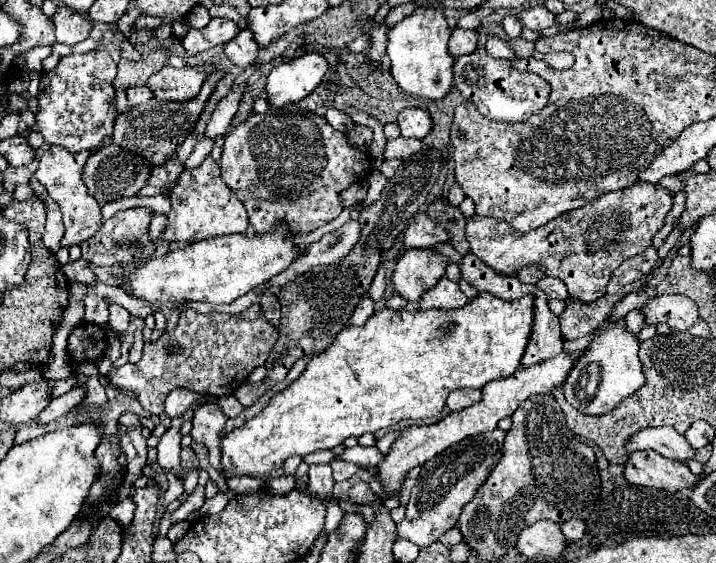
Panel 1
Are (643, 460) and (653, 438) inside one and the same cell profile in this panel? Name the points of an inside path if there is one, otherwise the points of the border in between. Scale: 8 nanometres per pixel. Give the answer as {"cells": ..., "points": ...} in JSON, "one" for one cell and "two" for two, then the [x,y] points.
{"cells":"two","points":[[630,453],[653,449],[665,458],[684,461]]}

